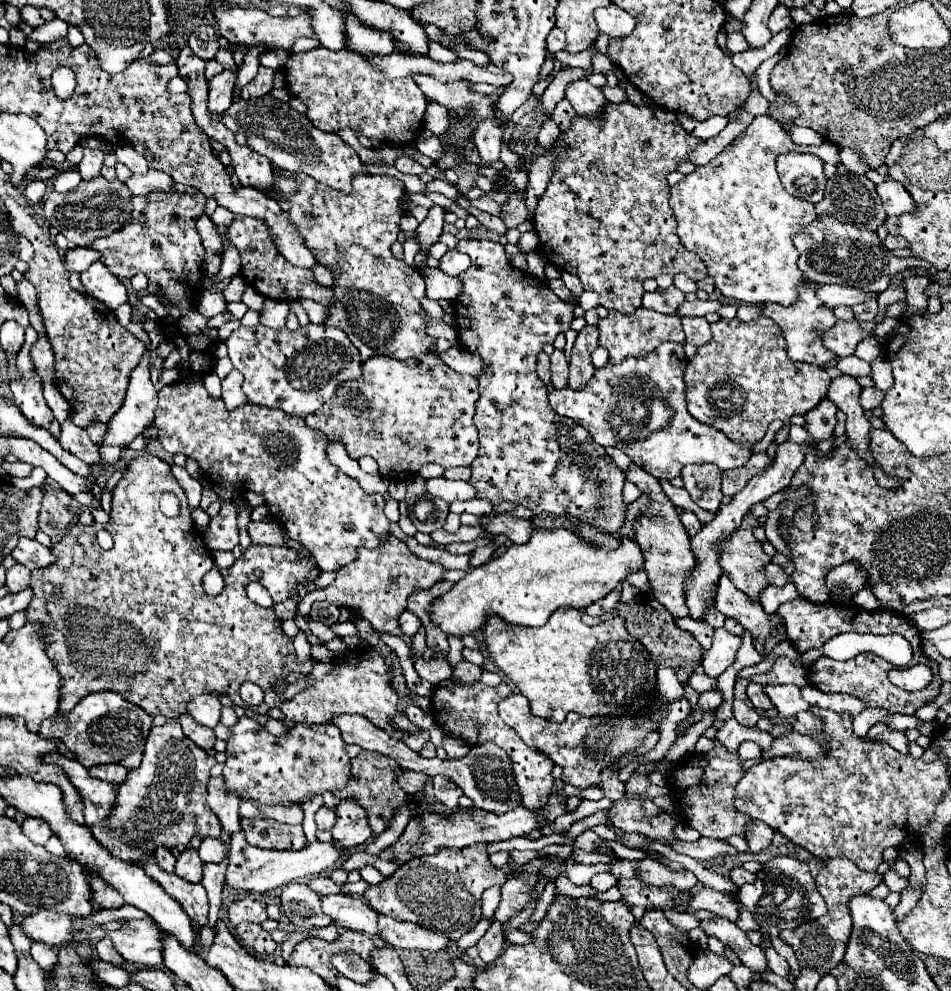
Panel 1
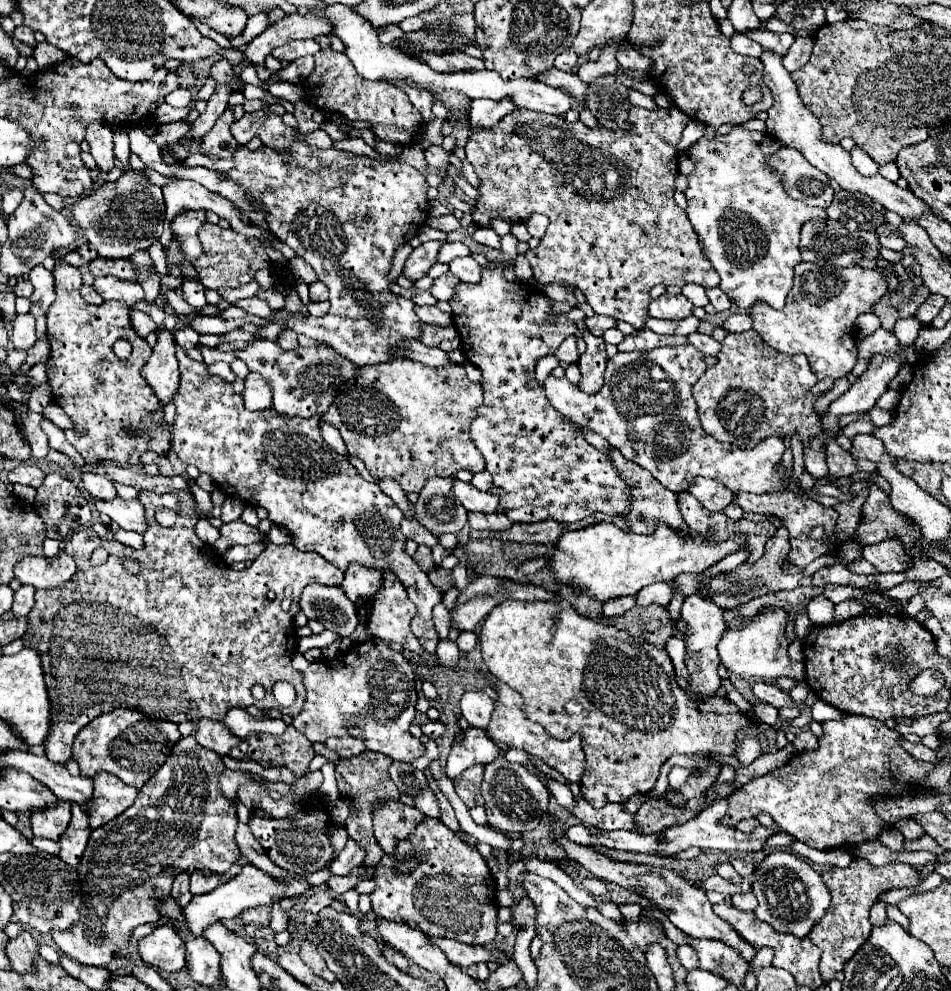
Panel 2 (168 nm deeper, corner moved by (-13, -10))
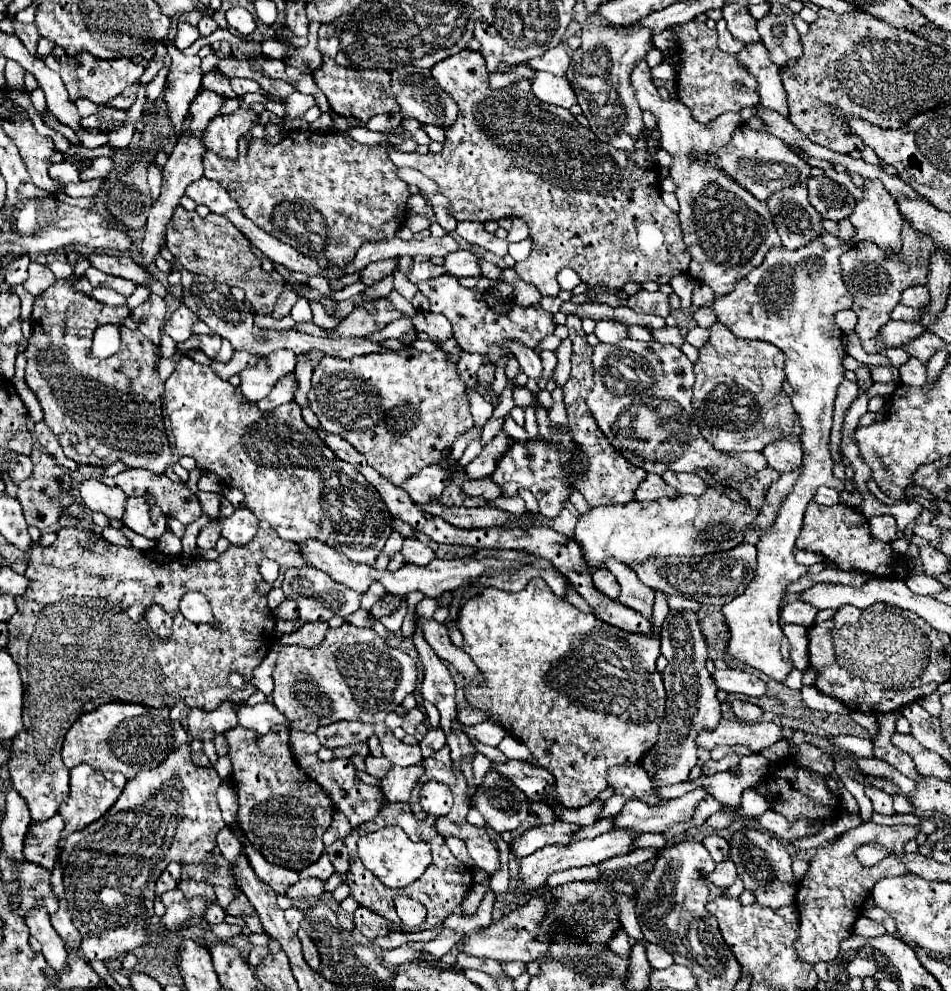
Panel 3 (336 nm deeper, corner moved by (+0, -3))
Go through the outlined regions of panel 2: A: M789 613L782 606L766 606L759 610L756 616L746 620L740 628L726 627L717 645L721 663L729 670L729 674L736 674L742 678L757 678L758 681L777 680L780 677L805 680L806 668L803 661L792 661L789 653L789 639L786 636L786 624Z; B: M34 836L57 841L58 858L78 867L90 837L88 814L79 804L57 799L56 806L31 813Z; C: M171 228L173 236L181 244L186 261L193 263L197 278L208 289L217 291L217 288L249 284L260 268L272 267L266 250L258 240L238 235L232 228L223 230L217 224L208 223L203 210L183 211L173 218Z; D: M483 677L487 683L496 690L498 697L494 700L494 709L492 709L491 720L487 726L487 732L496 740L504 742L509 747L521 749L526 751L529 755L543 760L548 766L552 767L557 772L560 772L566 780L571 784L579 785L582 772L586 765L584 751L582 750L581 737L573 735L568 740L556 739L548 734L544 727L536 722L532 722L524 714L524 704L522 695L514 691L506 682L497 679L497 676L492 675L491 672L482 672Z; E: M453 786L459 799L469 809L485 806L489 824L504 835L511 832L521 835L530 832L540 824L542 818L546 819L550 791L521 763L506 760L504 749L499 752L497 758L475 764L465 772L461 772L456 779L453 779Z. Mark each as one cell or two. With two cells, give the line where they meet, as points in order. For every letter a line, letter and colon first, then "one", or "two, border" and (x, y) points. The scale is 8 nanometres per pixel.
A: one
B: two, border (71, 803), (70, 819), (65, 830), (57, 840)
C: two, border (206, 222), (197, 232), (202, 254), (192, 262)
D: one
E: two, border (486, 762), (480, 785), (481, 796), (485, 805)

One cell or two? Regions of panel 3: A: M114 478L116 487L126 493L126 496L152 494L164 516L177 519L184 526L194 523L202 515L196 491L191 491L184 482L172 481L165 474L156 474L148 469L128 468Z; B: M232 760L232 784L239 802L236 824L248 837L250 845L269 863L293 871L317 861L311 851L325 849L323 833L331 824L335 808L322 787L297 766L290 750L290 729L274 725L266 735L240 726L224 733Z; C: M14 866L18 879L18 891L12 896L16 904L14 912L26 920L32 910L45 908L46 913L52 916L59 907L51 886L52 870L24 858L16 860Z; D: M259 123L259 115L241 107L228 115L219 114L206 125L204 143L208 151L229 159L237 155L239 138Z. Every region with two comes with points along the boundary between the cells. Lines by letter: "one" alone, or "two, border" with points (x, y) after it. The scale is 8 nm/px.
A: one
B: one
C: one
D: one

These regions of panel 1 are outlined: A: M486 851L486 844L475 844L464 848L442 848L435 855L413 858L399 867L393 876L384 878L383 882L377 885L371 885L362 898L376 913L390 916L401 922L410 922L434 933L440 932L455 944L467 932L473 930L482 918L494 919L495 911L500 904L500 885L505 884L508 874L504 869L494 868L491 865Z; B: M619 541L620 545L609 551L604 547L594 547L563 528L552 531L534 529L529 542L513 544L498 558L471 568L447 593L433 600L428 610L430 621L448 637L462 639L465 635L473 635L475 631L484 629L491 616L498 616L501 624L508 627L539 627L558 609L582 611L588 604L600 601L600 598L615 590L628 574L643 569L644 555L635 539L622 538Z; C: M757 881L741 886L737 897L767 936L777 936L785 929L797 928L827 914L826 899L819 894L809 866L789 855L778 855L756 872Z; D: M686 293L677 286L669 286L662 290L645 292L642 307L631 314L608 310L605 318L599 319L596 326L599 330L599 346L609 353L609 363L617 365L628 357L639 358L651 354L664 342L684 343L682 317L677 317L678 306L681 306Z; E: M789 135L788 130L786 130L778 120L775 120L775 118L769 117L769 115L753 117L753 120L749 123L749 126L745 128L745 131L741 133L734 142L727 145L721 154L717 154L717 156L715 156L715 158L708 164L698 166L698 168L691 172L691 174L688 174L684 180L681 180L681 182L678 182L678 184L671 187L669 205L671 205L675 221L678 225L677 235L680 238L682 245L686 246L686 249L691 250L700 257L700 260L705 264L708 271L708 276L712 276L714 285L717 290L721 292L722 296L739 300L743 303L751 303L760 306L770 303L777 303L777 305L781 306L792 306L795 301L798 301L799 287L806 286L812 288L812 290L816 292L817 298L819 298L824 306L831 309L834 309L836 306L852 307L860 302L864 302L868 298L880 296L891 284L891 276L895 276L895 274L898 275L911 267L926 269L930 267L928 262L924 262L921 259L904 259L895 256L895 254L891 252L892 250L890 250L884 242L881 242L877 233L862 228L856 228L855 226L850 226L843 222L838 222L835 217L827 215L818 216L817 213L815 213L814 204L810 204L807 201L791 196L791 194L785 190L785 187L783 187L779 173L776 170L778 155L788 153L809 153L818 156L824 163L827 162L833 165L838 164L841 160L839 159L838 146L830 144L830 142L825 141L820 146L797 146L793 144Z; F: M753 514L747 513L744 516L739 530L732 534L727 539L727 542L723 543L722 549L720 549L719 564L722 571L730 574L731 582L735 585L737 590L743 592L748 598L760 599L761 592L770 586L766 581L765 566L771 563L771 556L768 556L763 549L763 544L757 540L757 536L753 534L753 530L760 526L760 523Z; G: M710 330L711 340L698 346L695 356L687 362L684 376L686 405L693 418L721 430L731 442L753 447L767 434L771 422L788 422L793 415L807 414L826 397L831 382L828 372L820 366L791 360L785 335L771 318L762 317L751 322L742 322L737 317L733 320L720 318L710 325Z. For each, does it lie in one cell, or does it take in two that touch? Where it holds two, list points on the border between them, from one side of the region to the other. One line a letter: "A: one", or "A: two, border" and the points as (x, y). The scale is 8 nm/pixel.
A: two, border (499, 885), (491, 885), (481, 895), (480, 910), (482, 917)
B: one
C: one
D: two, border (642, 307), (644, 306), (662, 313), (675, 314)
E: two, border (818, 217), (792, 239), (798, 254), (798, 268), (817, 283), (852, 286), (875, 295)
F: one
G: one

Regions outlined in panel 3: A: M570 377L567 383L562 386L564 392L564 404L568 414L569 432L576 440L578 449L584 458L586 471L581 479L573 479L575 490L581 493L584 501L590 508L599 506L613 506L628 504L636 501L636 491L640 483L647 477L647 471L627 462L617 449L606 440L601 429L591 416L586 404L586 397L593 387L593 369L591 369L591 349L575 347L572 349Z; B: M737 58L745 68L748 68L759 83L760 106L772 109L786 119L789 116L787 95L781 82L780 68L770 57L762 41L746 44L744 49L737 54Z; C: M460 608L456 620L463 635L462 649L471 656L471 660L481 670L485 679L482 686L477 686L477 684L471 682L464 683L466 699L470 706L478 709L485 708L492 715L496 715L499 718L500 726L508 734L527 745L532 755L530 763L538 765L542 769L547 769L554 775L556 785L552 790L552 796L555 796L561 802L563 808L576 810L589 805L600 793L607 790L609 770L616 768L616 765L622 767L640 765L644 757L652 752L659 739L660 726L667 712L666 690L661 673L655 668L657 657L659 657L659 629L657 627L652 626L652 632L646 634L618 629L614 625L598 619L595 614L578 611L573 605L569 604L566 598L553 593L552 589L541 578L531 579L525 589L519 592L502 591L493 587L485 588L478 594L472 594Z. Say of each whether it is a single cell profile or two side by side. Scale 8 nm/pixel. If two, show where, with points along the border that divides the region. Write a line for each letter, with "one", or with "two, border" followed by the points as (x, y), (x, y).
A: one
B: one
C: one

